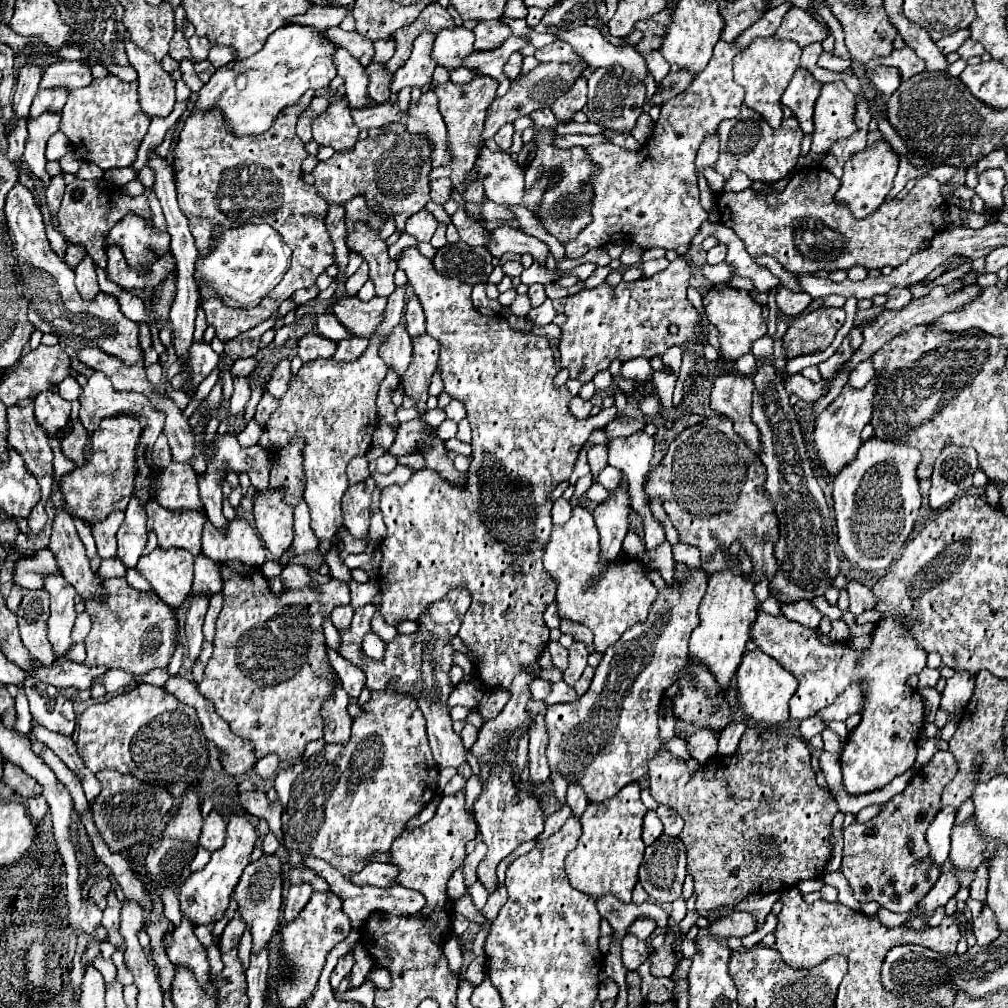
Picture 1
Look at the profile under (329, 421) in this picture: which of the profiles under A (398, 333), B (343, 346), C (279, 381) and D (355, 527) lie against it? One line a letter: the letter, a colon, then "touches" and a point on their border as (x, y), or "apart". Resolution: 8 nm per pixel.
A: touches (380, 344)
B: touches (356, 359)
C: touches (286, 387)
D: touches (340, 505)

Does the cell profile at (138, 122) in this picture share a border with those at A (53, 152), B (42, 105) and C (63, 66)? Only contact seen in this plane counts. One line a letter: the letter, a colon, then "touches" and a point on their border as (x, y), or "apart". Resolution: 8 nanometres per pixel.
A: touches (67, 137)
B: touches (66, 101)
C: touches (81, 87)

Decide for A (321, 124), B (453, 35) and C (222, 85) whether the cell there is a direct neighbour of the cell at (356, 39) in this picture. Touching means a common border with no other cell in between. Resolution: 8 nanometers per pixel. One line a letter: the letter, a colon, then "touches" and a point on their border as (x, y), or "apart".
A: apart
B: apart
C: touches (331, 39)

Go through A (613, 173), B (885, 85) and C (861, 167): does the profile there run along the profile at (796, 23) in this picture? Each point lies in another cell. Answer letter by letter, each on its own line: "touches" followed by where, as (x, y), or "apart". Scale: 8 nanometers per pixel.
A: touches (781, 20)
B: apart
C: apart

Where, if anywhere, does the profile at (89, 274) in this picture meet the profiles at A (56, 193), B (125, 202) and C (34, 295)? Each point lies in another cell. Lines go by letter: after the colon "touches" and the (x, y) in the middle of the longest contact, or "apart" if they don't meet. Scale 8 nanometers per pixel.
A: apart
B: touches (91, 258)
C: touches (79, 292)

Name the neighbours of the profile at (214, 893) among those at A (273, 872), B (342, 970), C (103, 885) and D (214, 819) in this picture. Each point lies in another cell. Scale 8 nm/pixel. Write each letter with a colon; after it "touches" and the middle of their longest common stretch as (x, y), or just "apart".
A: touches (239, 877)
B: apart
C: apart
D: touches (225, 836)

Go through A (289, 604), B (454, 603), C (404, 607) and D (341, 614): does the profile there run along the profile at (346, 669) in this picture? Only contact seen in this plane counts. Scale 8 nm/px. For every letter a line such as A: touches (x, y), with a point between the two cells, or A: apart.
A: touches (329, 662)
B: touches (355, 665)
C: apart
D: apart

